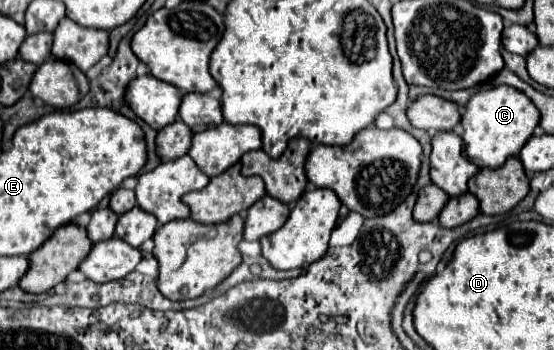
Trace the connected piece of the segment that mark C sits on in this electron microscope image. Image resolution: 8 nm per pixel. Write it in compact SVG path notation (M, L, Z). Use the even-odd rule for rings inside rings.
M498 85L486 91L478 91L466 103L466 111L460 119L464 127L462 141L468 159L478 167L500 167L510 155L518 155L524 143L532 137L538 125L538 111L522 91L510 85Z

